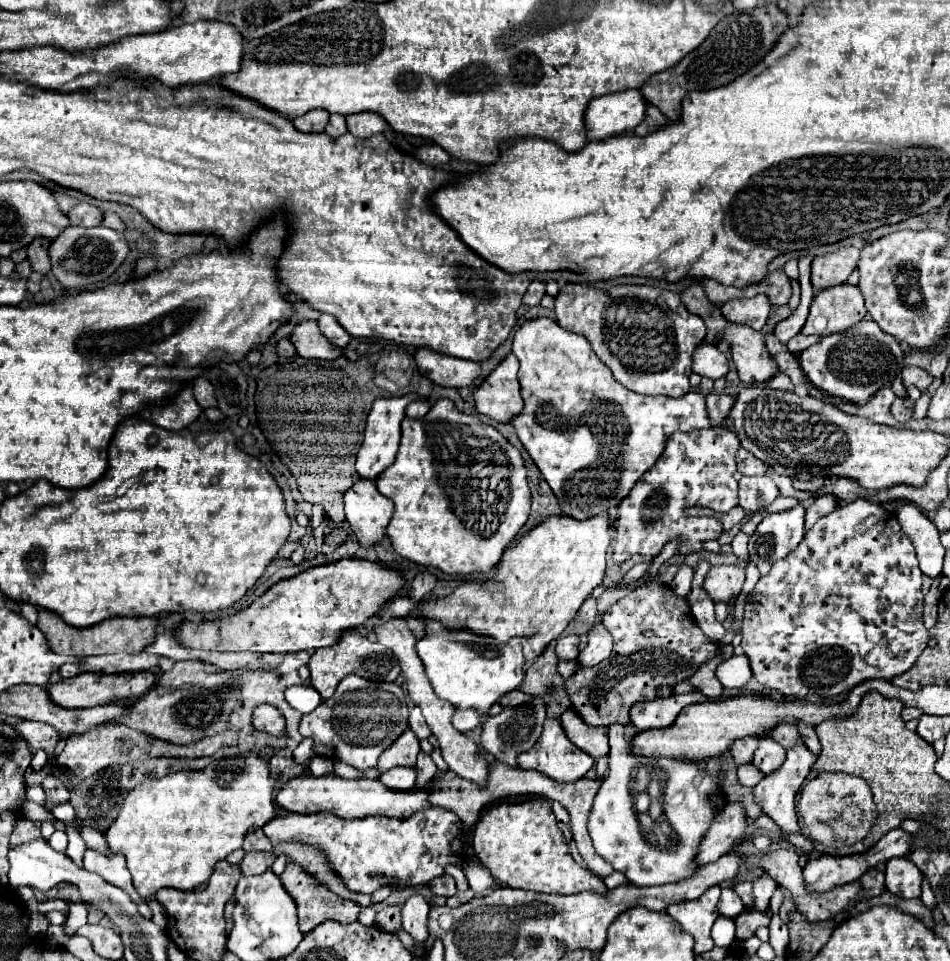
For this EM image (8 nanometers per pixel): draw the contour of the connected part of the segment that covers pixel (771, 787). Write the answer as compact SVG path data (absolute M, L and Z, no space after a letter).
M796 744L794 748L786 750L786 762L782 764L782 768L774 770L772 774L768 774L754 788L754 796L756 796L758 804L762 806L762 812L766 812L784 832L800 832L798 816L796 816L796 808L794 808L794 796L796 796L798 788L802 786L804 778L808 776L808 772L810 772L814 762L816 762L816 756L804 744Z

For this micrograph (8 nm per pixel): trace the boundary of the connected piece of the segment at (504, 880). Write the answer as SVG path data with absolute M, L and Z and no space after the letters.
M530 798L524 802L498 802L490 806L474 826L472 848L478 860L486 864L492 876L500 884L514 884L524 890L548 892L548 894L578 894L598 892L606 894L606 884L590 870L578 866L570 852L562 830L558 828L556 816L546 798Z

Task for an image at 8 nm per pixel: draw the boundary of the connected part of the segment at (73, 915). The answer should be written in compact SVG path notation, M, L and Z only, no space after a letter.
M76 902L70 906L70 916L68 916L68 928L80 928L84 926L88 920L88 906L82 902Z

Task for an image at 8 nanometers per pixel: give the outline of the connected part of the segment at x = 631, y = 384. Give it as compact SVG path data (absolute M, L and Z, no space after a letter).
M566 284L556 296L556 320L562 328L582 334L590 342L596 356L612 370L614 378L628 390L654 396L664 394L672 398L686 394L690 390L688 378L692 374L692 352L706 336L704 320L688 312L674 292L638 284L630 284L626 288L630 288L628 296L614 298L610 292L600 292L594 284Z

